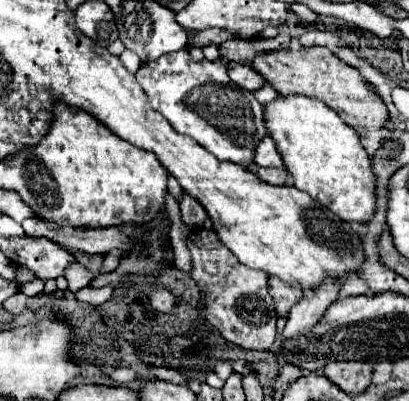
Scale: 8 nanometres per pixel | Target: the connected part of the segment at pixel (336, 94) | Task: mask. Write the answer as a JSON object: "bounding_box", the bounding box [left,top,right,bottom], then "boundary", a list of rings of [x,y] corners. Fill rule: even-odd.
{"bounding_box":[251,47,387,133],"boundary":[[[325,47],[265,51],[253,57],[251,67],[259,71],[265,81],[279,91],[279,95],[305,95],[319,99],[331,107],[347,125],[361,133],[383,129],[383,123],[387,123],[387,107],[381,103],[379,95],[371,91],[371,85],[365,83],[357,69],[347,67],[343,61],[335,59],[335,55],[331,55],[331,51]]]}

